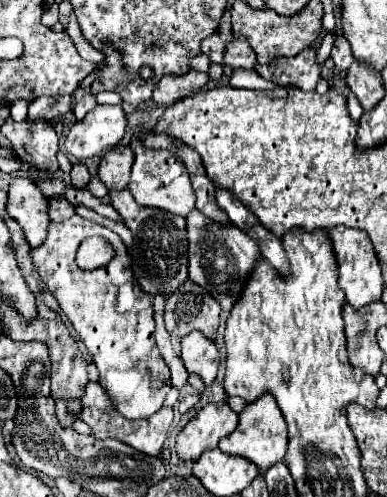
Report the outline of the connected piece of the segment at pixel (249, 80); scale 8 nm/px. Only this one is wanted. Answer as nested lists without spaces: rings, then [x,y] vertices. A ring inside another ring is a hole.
[[[236,69],[230,77],[230,83],[234,87],[242,87],[242,89],[262,89],[262,91],[276,89],[276,85],[262,79],[256,71],[244,71],[244,69]]]

